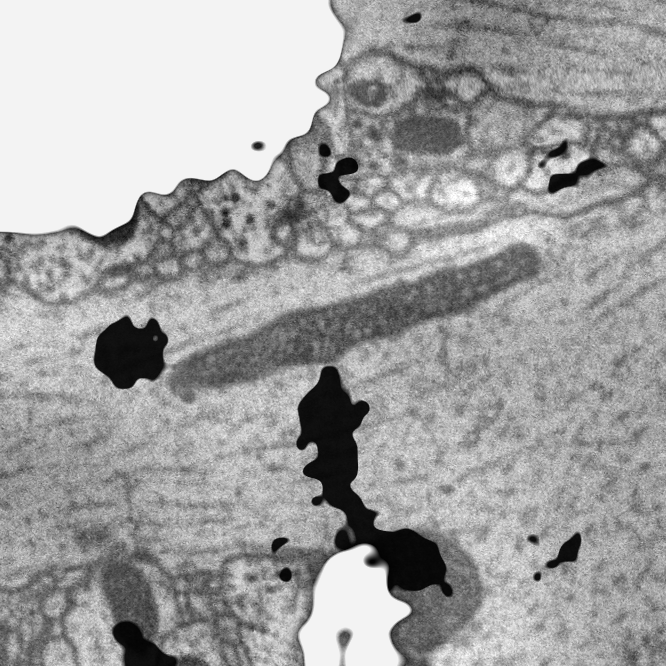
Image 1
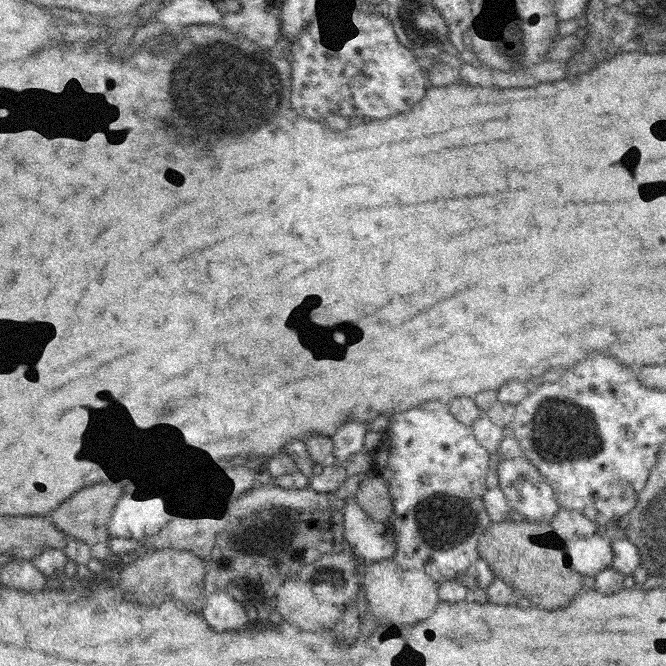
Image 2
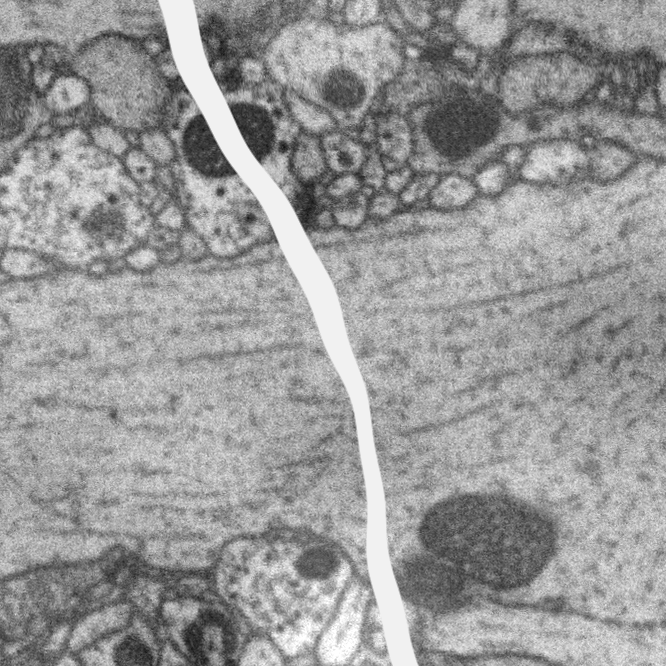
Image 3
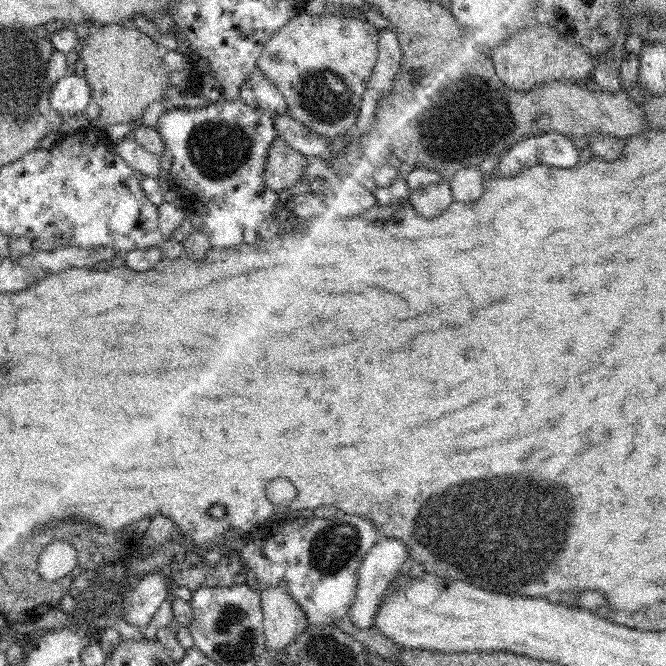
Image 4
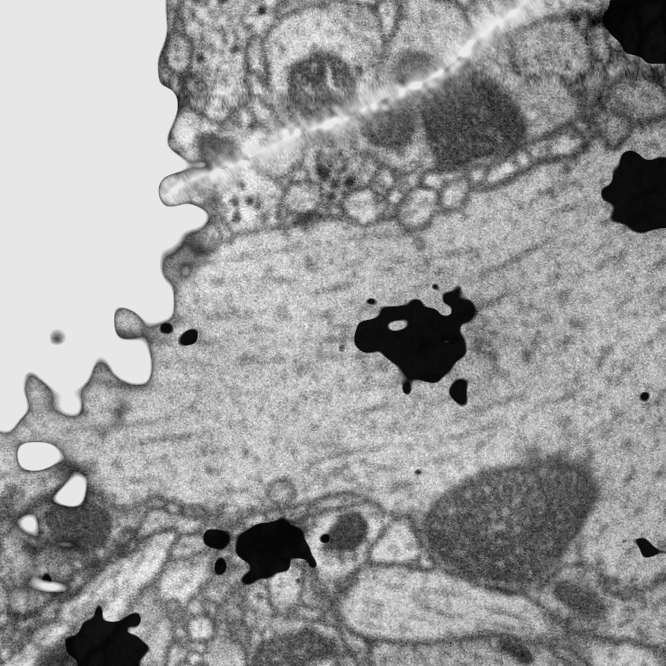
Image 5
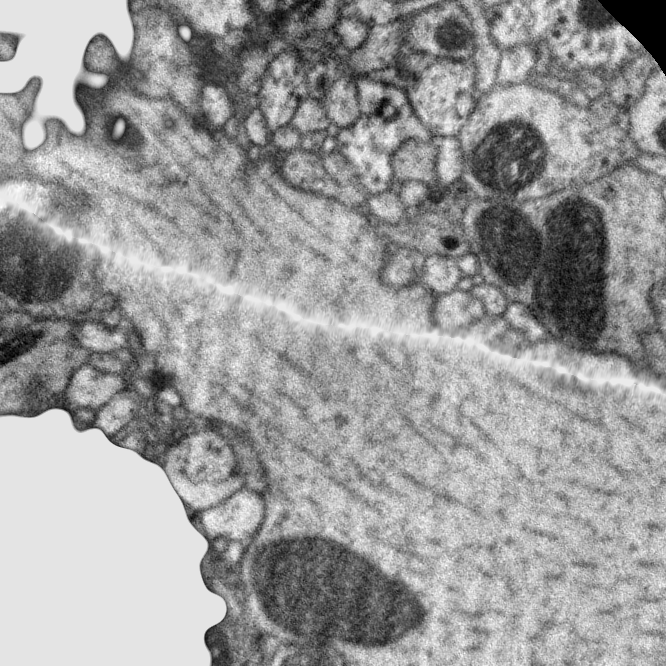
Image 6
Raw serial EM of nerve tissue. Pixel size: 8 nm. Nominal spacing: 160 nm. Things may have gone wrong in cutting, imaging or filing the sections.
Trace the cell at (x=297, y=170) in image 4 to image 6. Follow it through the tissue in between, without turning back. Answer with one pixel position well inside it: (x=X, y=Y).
(x=415, y=161)

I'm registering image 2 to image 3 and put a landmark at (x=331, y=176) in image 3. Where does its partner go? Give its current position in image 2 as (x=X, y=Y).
(x=357, y=485)

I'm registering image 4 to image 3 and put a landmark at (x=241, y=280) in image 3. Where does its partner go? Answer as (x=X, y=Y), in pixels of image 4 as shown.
(x=247, y=283)

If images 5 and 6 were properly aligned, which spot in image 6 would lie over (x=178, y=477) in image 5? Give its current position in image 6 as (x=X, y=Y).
(x=124, y=310)

